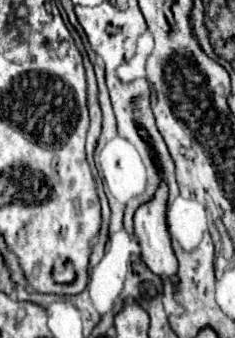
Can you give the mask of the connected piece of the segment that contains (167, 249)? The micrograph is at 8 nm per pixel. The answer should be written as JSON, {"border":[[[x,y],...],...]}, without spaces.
{"border":[[[162,183],[152,201],[140,205],[134,215],[134,235],[142,251],[146,267],[164,281],[178,283],[178,261],[172,251],[170,233],[166,227],[166,199],[168,187]]]}

